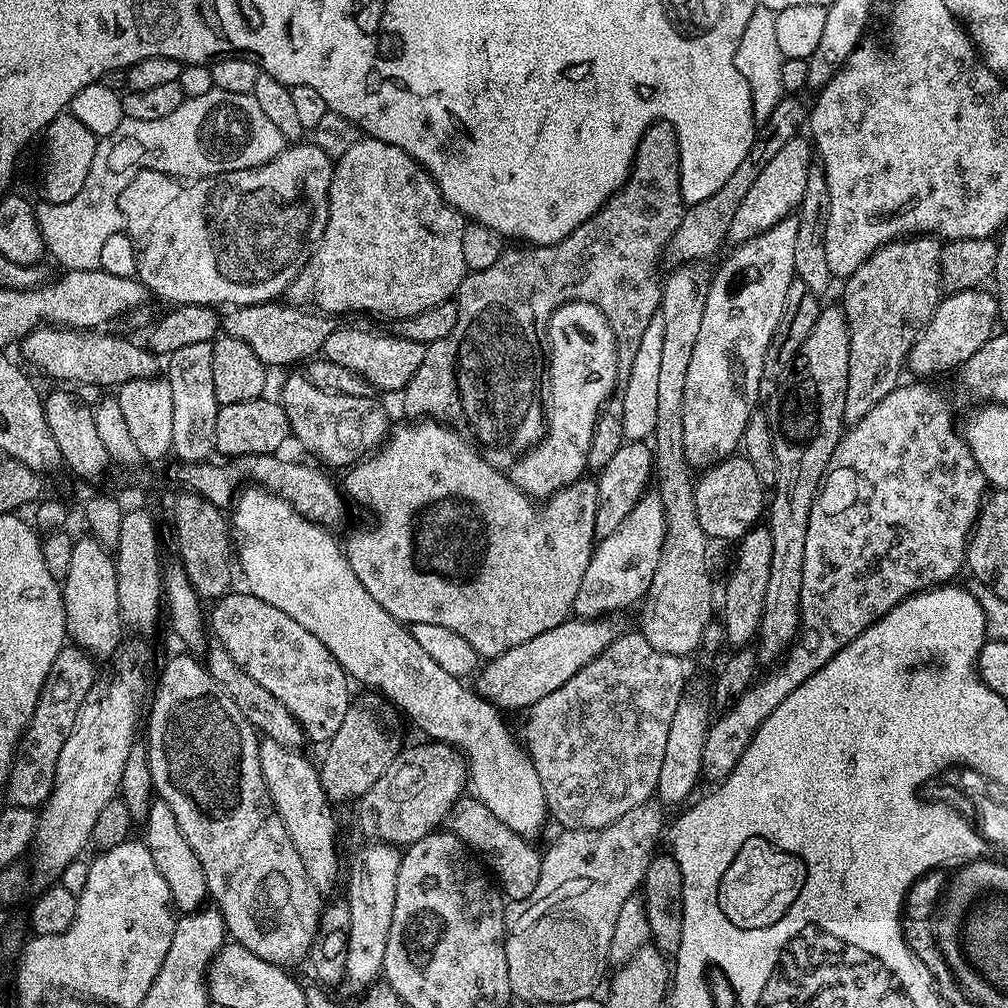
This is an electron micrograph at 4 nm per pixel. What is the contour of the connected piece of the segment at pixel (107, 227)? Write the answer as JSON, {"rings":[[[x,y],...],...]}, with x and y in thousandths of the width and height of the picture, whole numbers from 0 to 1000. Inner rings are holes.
{"rings":[[[209,87],[204,93],[188,95],[173,109],[173,113],[165,113],[165,117],[157,117],[153,121],[137,121],[122,118],[108,135],[100,135],[93,159],[81,184],[81,188],[62,203],[37,201],[35,203],[38,224],[42,228],[44,248],[49,255],[53,254],[63,268],[93,268],[101,260],[101,243],[107,239],[109,232],[121,229],[122,214],[118,210],[116,194],[124,185],[125,173],[132,169],[152,167],[165,174],[178,177],[183,181],[196,179],[200,175],[213,175],[216,171],[231,171],[255,167],[268,161],[284,145],[280,133],[275,126],[264,117],[264,112],[256,105],[256,101],[244,93],[228,93],[224,89]]]}

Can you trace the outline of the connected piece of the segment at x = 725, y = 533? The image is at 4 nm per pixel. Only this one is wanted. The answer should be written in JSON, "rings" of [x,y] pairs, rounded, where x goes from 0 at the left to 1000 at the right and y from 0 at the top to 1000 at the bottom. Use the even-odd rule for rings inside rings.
{"rings":[[[727,450],[721,456],[712,456],[709,460],[699,463],[698,468],[689,477],[688,502],[692,506],[692,522],[707,537],[726,536],[733,537],[735,532],[739,532],[745,524],[755,519],[760,508],[760,483],[753,477],[752,469],[748,466],[742,455],[737,451]]]}

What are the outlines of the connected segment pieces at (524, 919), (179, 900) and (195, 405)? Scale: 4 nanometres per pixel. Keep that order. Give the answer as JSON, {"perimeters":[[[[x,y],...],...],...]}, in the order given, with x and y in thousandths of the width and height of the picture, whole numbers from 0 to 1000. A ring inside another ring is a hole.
{"perimeters":[[[[651,796],[634,798],[629,800],[629,804],[621,804],[617,812],[605,815],[599,821],[564,821],[557,824],[552,837],[548,837],[538,849],[538,867],[534,871],[534,879],[526,887],[526,891],[521,893],[509,893],[503,898],[500,906],[500,938],[502,938],[502,958],[506,966],[506,978],[508,987],[515,992],[533,992],[536,996],[548,996],[555,998],[558,994],[573,994],[577,990],[588,990],[592,987],[591,979],[595,976],[595,971],[604,963],[603,947],[605,946],[605,931],[609,927],[609,914],[617,904],[617,895],[621,891],[632,888],[633,882],[638,878],[641,859],[645,859],[649,846],[652,844],[651,836],[657,833],[657,826],[661,821],[656,799]]],[[[158,792],[152,793],[151,799],[147,802],[147,809],[141,814],[143,820],[142,836],[146,837],[149,843],[149,851],[153,851],[153,859],[161,863],[161,871],[169,879],[173,890],[173,897],[180,906],[192,905],[195,901],[203,900],[207,892],[206,880],[204,879],[204,867],[200,867],[200,855],[196,855],[196,847],[185,835],[181,823],[177,819],[177,812],[165,796]]],[[[210,338],[204,339],[188,339],[188,343],[180,343],[177,347],[173,347],[171,352],[165,357],[165,376],[169,383],[169,395],[173,399],[173,427],[171,428],[171,443],[169,445],[170,451],[176,452],[175,456],[185,460],[197,460],[207,455],[206,451],[211,451],[214,436],[212,435],[212,419],[216,419],[216,407],[218,406],[217,399],[212,395],[212,351],[210,350]]]]}

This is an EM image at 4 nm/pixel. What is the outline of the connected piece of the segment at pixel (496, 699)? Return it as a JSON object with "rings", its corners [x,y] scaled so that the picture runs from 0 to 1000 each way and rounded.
{"rings":[[[564,613],[550,621],[550,625],[542,625],[542,629],[534,629],[534,633],[526,633],[526,637],[518,637],[518,641],[510,641],[510,645],[502,645],[496,651],[487,652],[481,658],[484,660],[472,671],[471,686],[475,687],[478,693],[484,694],[497,704],[527,702],[538,692],[542,692],[542,688],[550,688],[554,681],[569,673],[569,669],[577,665],[577,661],[593,653],[593,649],[597,649],[597,645],[605,641],[605,637],[613,630],[613,624],[605,616],[606,614],[603,613]]]}

